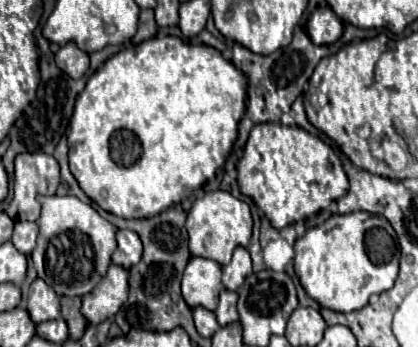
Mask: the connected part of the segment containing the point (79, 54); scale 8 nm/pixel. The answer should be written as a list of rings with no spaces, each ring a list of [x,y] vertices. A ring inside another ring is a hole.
[[[68,43],[68,45],[60,47],[60,51],[56,53],[56,65],[60,71],[70,75],[72,79],[80,79],[88,71],[90,59],[74,43]]]

